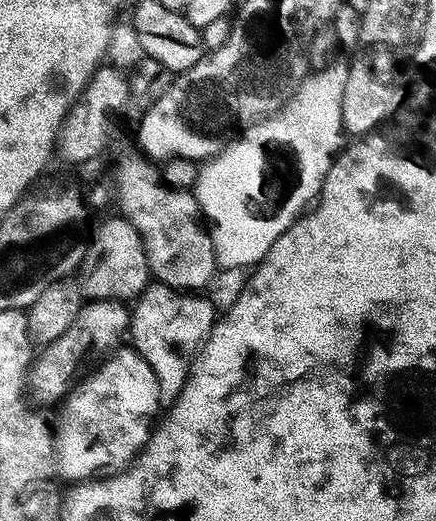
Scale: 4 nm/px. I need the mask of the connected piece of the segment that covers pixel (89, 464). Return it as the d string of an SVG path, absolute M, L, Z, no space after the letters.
M118 349L92 373L82 377L76 388L69 393L60 407L60 410L62 409L61 423L56 423L55 426L57 468L60 477L69 484L80 484L104 474L112 476L129 469L145 450L145 445L149 443L149 437L153 434L155 423L163 410L155 372L151 372L151 366L147 364L147 360L143 360L143 356L139 356L136 350Z

